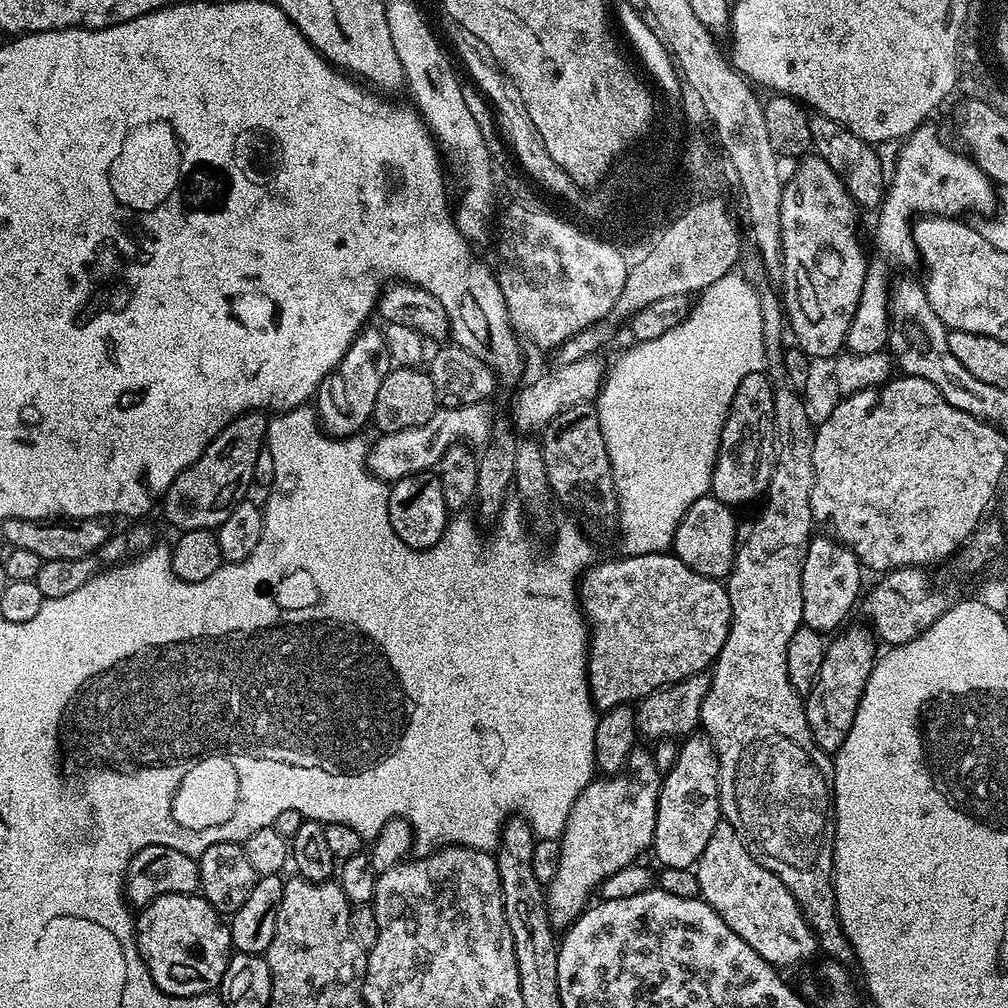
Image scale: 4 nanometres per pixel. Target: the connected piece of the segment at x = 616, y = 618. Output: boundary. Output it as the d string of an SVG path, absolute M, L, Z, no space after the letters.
M651 552L650 554L642 554L641 556L629 556L627 554L621 555L621 560L604 560L601 562L593 563L592 567L585 571L584 575L581 576L580 582L578 585L578 595L580 598L580 607L584 614L584 619L586 621L587 627L590 629L590 639L588 642L588 693L592 696L592 703L595 705L597 709L600 710L609 710L614 707L618 707L619 704L629 704L631 705L633 702L639 701L641 698L648 696L652 691L662 688L665 685L678 683L681 680L687 678L690 675L698 675L703 673L705 670L711 669L713 665L715 665L716 659L718 658L718 654L722 650L722 646L726 642L726 638L728 637L728 631L730 630L730 626L732 625L732 603L730 602L730 598L728 597L727 587L719 579L703 576L702 574L698 574L694 570L690 570L690 566L686 566L686 562L682 562L677 558L675 554L669 554L668 552Z

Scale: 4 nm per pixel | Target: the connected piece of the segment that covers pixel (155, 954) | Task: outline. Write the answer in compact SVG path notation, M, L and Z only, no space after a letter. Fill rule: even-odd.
M170 894L152 900L139 913L135 921L136 946L144 958L144 965L152 981L171 996L203 996L219 989L222 974L226 974L228 957L233 955L232 933L229 925L222 921L221 913L210 906L210 902L199 894L183 896Z

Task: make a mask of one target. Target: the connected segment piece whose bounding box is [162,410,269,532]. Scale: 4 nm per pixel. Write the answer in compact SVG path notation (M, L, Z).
M263 411L244 412L238 418L234 418L223 428L217 436L206 446L206 450L196 459L186 470L182 470L182 474L178 474L178 478L174 478L174 482L168 487L167 492L162 497L162 508L164 504L164 516L170 523L180 532L189 532L190 530L202 530L203 528L215 530L219 528L222 522L226 522L226 518L230 518L230 510L234 510L234 506L238 506L249 495L248 488L253 487L254 480L254 464L258 459L258 454L266 446L268 438L268 421L269 417Z

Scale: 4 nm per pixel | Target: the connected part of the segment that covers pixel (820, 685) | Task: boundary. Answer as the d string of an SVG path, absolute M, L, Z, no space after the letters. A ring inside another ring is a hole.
M867 627L847 628L837 631L827 641L820 676L803 701L808 723L807 735L812 735L813 742L828 754L834 754L842 746L842 742L846 742L854 714L858 710L858 702L878 659L877 637Z

